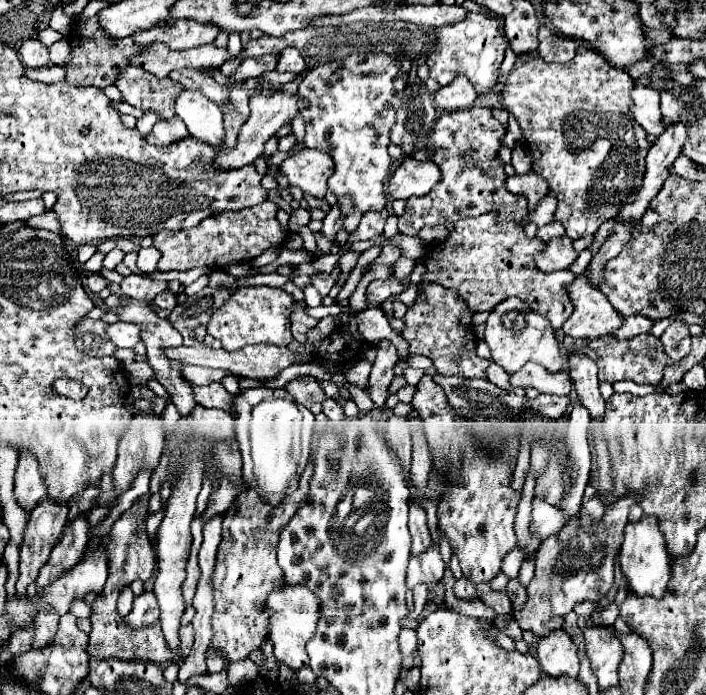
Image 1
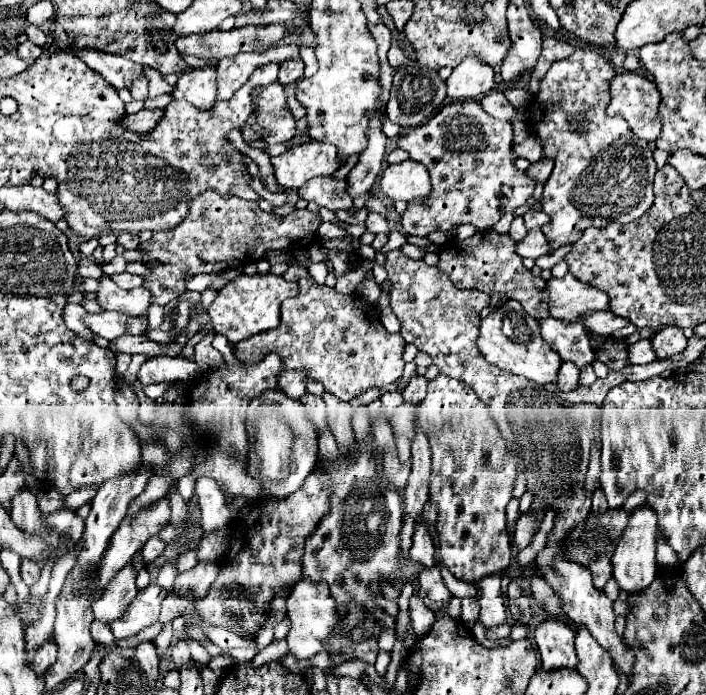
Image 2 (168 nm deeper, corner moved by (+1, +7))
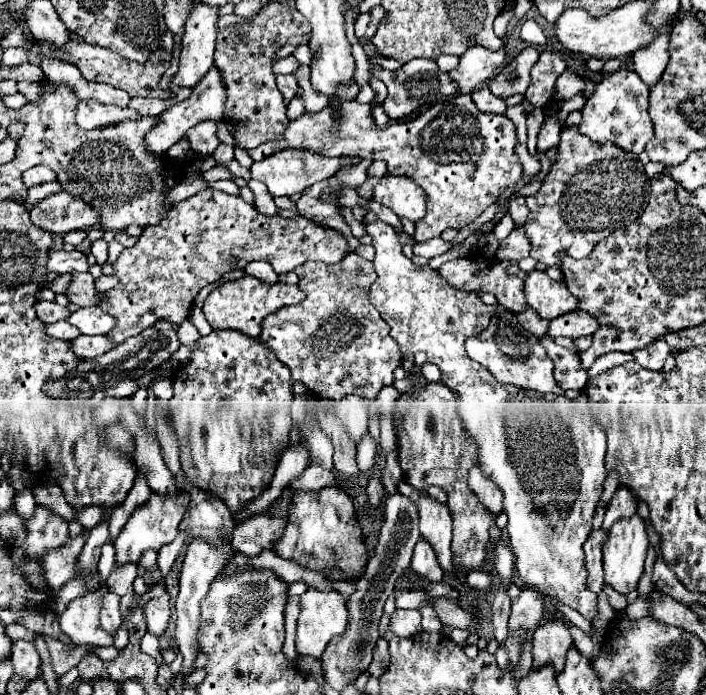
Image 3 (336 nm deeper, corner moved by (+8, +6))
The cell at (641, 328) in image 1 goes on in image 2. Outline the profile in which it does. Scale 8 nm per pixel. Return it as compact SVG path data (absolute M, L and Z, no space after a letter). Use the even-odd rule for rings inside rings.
M589 312L581 316L581 324L599 336L611 336L611 332L627 326L627 320L613 316L611 312Z

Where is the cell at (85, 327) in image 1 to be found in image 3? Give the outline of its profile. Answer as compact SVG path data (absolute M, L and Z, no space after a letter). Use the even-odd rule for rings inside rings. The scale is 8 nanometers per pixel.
M40 301L40 305L36 305L36 313L38 313L40 321L46 323L46 325L70 317L68 307L60 307L60 305L54 303L54 301Z

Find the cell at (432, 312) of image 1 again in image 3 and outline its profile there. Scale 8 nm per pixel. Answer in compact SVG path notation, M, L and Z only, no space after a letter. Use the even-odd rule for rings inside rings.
M384 221L368 223L368 235L374 239L374 269L378 279L370 287L370 301L380 311L382 319L390 325L390 335L400 345L402 357L408 353L426 353L428 361L440 367L442 381L458 395L456 411L462 417L462 425L476 439L480 449L480 465L488 479L496 481L504 491L502 511L508 515L510 545L516 555L516 567L526 587L546 593L560 605L568 605L582 613L588 621L598 617L598 595L586 587L586 567L582 543L592 529L592 515L602 495L602 483L606 479L604 455L606 455L606 433L596 425L586 399L566 399L562 395L546 395L516 385L496 381L480 363L472 361L464 351L466 337L486 329L490 317L496 313L496 305L486 305L476 293L460 291L448 285L444 277L432 267L414 265L404 253L402 243L394 227Z

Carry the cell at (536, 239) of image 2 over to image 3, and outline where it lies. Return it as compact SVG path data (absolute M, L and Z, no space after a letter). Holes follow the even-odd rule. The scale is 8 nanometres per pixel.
M518 227L500 243L500 247L496 251L496 257L504 259L504 261L508 261L508 259L510 261L520 261L520 259L530 255L530 249L532 249L532 245L530 245L524 229Z

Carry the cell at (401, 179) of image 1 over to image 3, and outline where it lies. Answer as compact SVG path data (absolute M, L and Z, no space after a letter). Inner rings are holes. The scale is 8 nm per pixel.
M384 175L374 187L374 199L410 221L418 221L426 213L426 193L410 177Z

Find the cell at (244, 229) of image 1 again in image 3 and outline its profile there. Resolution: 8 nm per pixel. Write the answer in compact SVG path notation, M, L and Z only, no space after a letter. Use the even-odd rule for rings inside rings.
M204 189L172 207L160 225L146 227L138 243L120 253L114 263L114 275L120 283L106 293L108 299L100 305L118 319L108 339L122 343L152 327L158 319L180 325L204 285L218 281L228 271L244 269L252 261L268 261L276 273L288 273L306 261L338 263L346 251L348 241L336 229L322 227L306 217L268 217L238 195Z

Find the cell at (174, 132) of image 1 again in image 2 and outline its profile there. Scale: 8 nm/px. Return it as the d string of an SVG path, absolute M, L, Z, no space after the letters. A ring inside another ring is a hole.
M141 110L137 114L125 114L121 120L121 126L137 132L137 134L147 134L151 132L151 128L155 128L155 124L159 122L159 116L163 116L163 110Z

